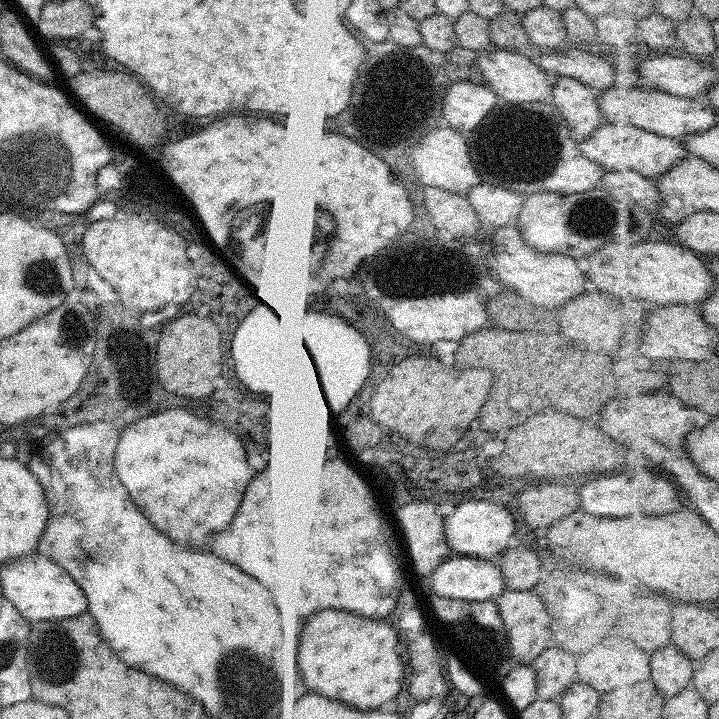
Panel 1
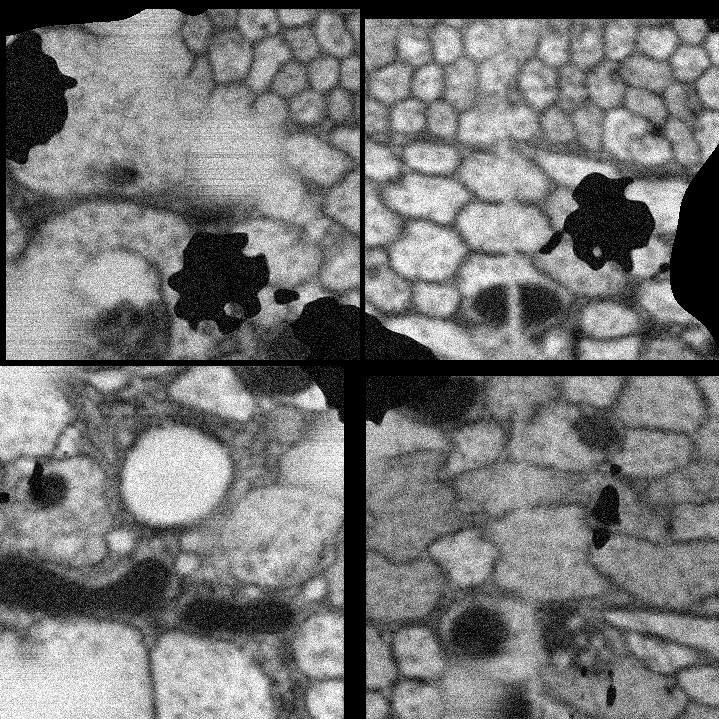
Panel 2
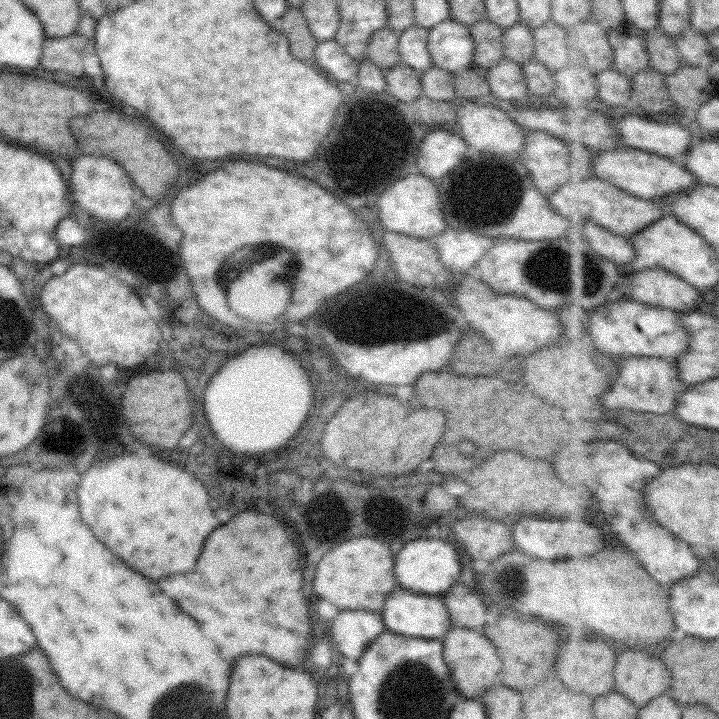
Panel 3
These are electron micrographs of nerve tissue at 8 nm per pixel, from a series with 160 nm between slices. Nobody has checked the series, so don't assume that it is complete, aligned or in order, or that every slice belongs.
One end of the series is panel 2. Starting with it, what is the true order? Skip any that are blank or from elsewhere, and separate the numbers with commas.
2, 1, 3

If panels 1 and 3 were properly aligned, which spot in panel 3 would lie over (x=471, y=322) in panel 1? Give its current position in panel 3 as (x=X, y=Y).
(x=416, y=365)

